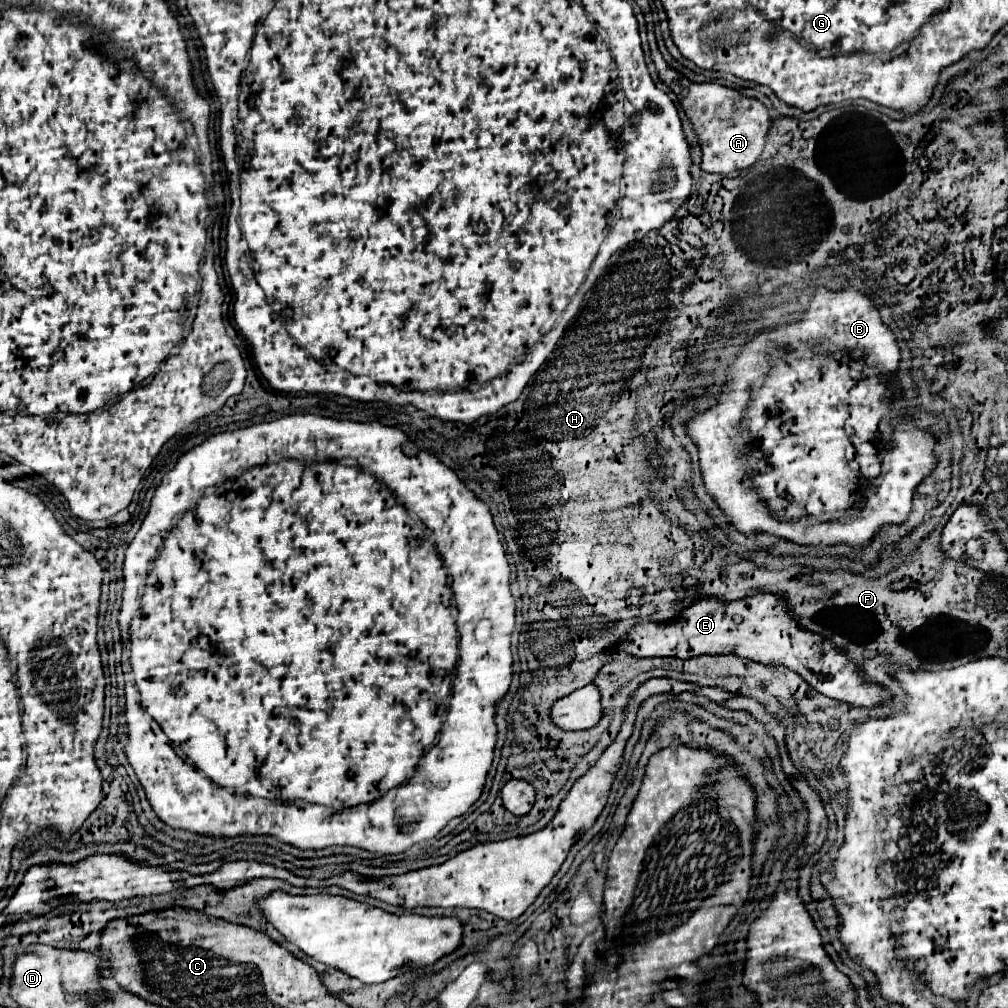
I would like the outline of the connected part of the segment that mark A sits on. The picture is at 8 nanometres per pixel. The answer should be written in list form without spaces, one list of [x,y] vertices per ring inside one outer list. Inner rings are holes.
[[[652,54],[652,60],[656,64],[660,80],[672,88],[672,92],[678,96],[678,102],[682,104],[686,116],[694,124],[694,130],[696,130],[696,136],[698,136],[698,142],[702,148],[700,168],[726,176],[736,170],[754,166],[766,146],[768,134],[774,124],[770,120],[768,108],[760,100],[744,98],[744,96],[740,96],[732,102],[722,102],[722,100],[730,100],[730,98],[720,98],[720,84],[690,82],[678,70],[668,66],[666,60],[662,58],[662,54]]]

